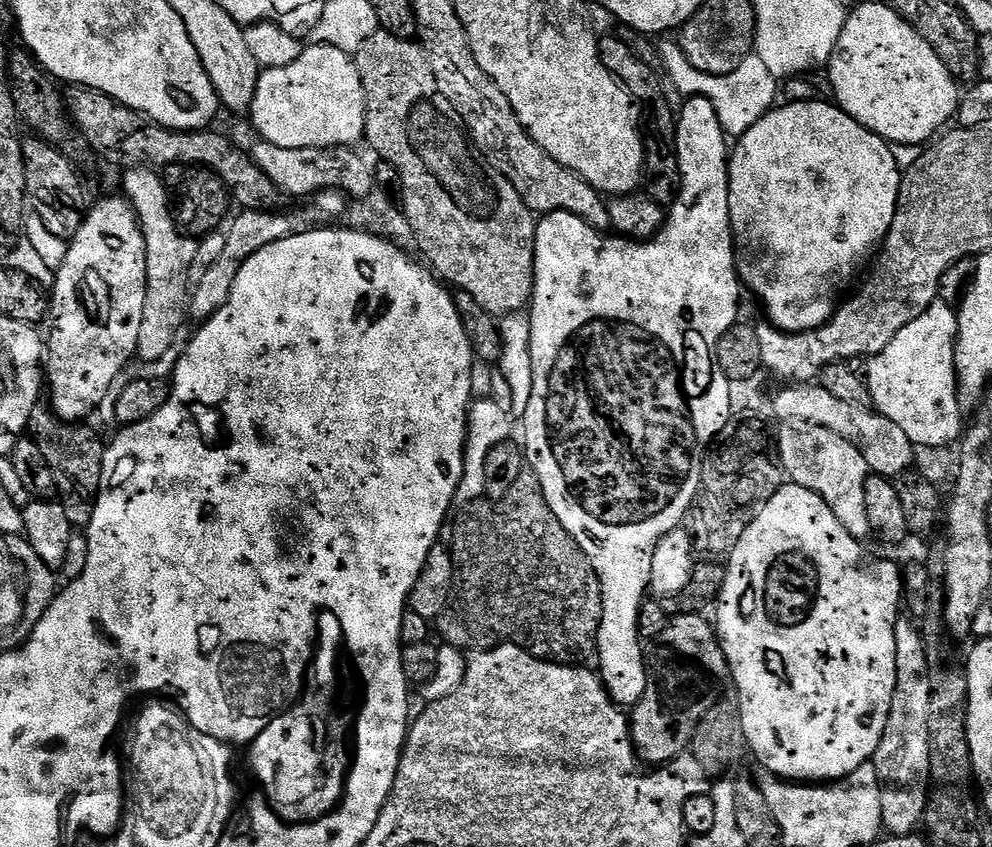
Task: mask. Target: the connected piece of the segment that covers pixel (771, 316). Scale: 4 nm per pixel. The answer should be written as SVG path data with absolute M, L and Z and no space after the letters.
M796 100L793 104L782 104L773 107L772 111L767 112L762 119L754 122L754 126L750 126L746 134L739 136L731 149L728 158L730 222L734 243L738 249L738 271L743 287L747 291L749 288L760 299L760 304L768 315L765 316L767 323L774 328L781 328L784 332L809 332L814 328L821 328L827 320L832 319L841 299L840 291L855 278L856 271L864 263L867 265L873 259L874 253L888 237L898 206L902 164L900 168L895 154L892 153L893 145L889 141L866 130L866 126L850 118L850 114L843 112L835 103L827 104L824 100Z

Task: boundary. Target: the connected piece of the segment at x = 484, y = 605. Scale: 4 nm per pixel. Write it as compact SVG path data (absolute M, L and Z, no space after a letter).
M525 470L502 498L475 500L461 512L450 543L454 583L444 613L434 621L441 641L461 650L513 644L553 664L583 665L587 661L584 659L596 651L596 635L602 622L600 579L587 554L550 510L536 475Z

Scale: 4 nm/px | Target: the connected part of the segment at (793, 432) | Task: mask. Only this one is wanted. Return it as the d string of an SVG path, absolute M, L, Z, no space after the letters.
M813 424L784 426L774 436L777 452L780 453L780 466L791 483L806 490L814 490L834 510L834 518L846 526L848 533L861 542L873 535L870 518L866 518L866 482L870 469L866 458L846 438L838 438L834 430L826 430Z

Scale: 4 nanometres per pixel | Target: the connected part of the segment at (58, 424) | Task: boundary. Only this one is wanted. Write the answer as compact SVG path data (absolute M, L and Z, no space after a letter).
M37 406L28 419L30 439L46 454L46 462L54 474L58 503L66 510L73 529L87 529L92 521L96 496L100 492L100 479L104 465L105 441L100 441L94 433L80 422L65 422L59 419L51 407Z

